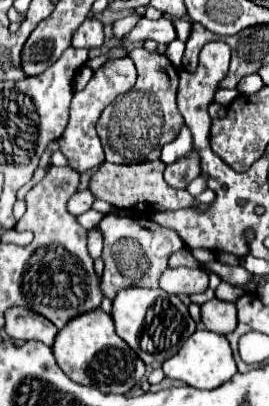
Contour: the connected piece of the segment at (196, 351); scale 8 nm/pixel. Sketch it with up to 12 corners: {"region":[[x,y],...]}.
{"region":[[196,329],[166,377],[216,389],[236,373],[224,335]]}

